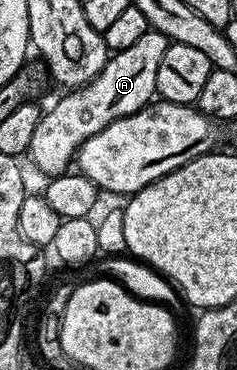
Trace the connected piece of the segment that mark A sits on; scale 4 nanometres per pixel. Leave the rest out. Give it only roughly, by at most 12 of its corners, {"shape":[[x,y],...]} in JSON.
{"shape":[[145,33],[47,108],[28,150],[71,168],[108,123],[151,104],[167,44]]}

